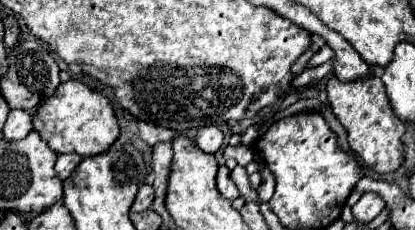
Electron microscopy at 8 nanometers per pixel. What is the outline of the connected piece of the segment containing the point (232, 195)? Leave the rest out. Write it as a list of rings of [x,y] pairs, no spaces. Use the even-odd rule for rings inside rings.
[[[220,165],[220,167],[218,167],[218,177],[216,177],[216,181],[218,181],[218,191],[220,191],[226,199],[234,201],[234,199],[238,197],[238,189],[236,189],[234,181],[230,179],[230,169],[228,169],[226,165]]]

